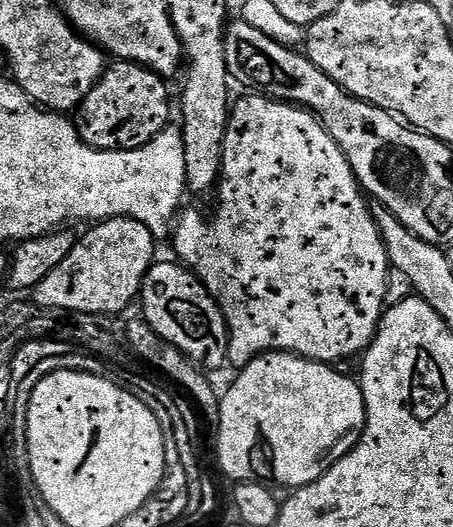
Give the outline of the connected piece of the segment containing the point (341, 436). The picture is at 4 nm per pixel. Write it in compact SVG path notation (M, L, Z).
M264 351L258 355L253 361L249 362L236 374L235 381L230 385L227 391L223 391L219 402L219 417L217 420L216 436L216 458L217 465L232 480L232 482L258 482L270 481L281 487L291 487L290 489L298 489L306 484L315 483L319 480L329 468L332 467L343 456L347 456L352 449L359 443L360 437L363 435L364 425L367 423L367 414L365 413L365 403L363 391L359 387L356 378L352 379L339 373L334 366L327 363L317 362L313 359L301 358L299 355L290 354L287 351Z

